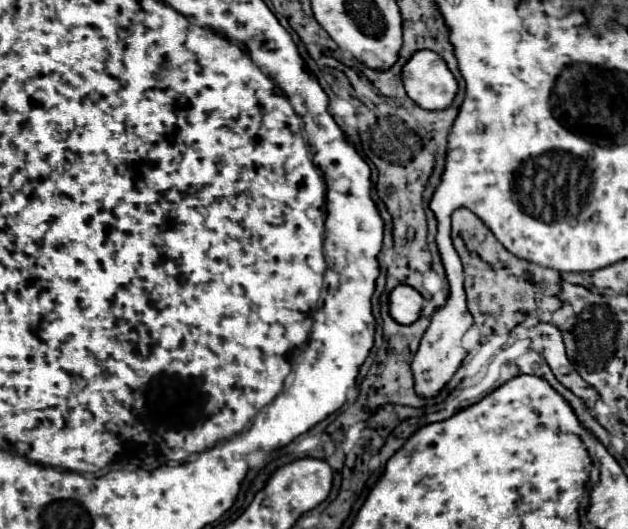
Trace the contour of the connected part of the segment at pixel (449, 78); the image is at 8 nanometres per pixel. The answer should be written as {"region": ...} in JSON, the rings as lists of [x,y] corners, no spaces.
{"region":[[[417,51],[403,65],[403,87],[423,109],[445,109],[457,93],[457,81],[445,61],[433,51]]]}

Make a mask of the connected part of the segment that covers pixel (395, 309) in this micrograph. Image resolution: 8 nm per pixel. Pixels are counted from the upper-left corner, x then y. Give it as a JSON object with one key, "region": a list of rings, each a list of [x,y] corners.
{"region":[[[397,285],[389,293],[389,315],[401,325],[411,325],[419,317],[421,301],[421,295],[413,287]]]}

